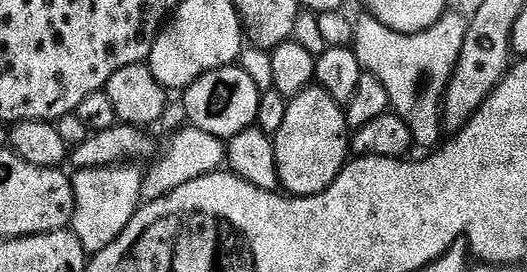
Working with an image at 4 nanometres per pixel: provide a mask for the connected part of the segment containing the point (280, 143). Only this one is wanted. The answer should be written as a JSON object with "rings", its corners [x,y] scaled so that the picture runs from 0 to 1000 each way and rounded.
{"rings":[[[602,313],[552,353],[543,430],[520,504],[520,577],[531,676],[548,721],[611,710],[645,647],[664,585],[664,471],[655,397]]]}

